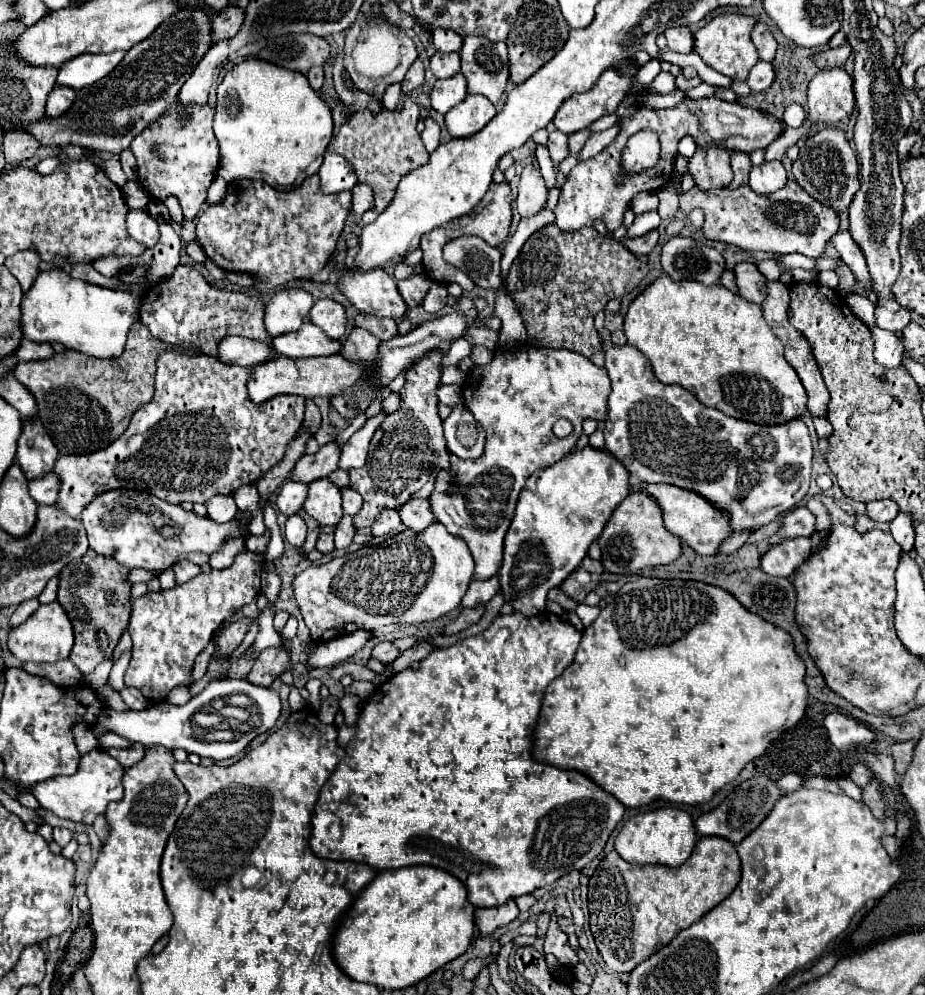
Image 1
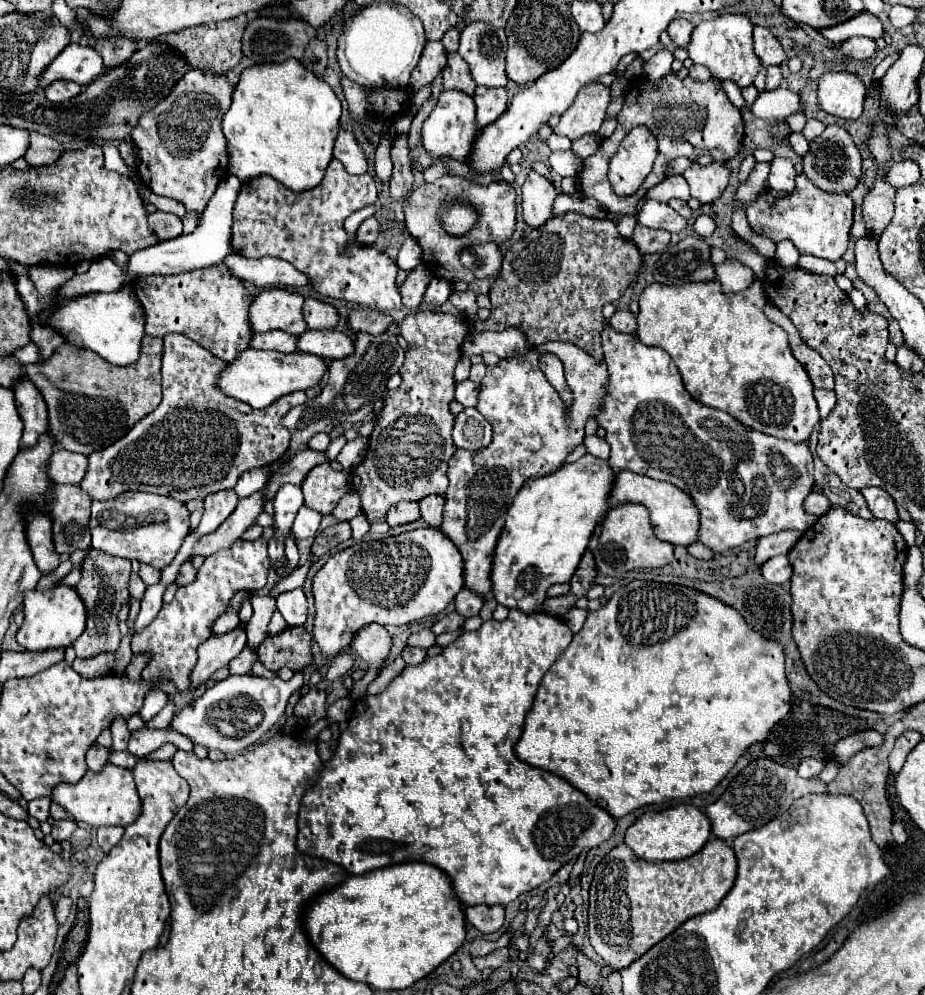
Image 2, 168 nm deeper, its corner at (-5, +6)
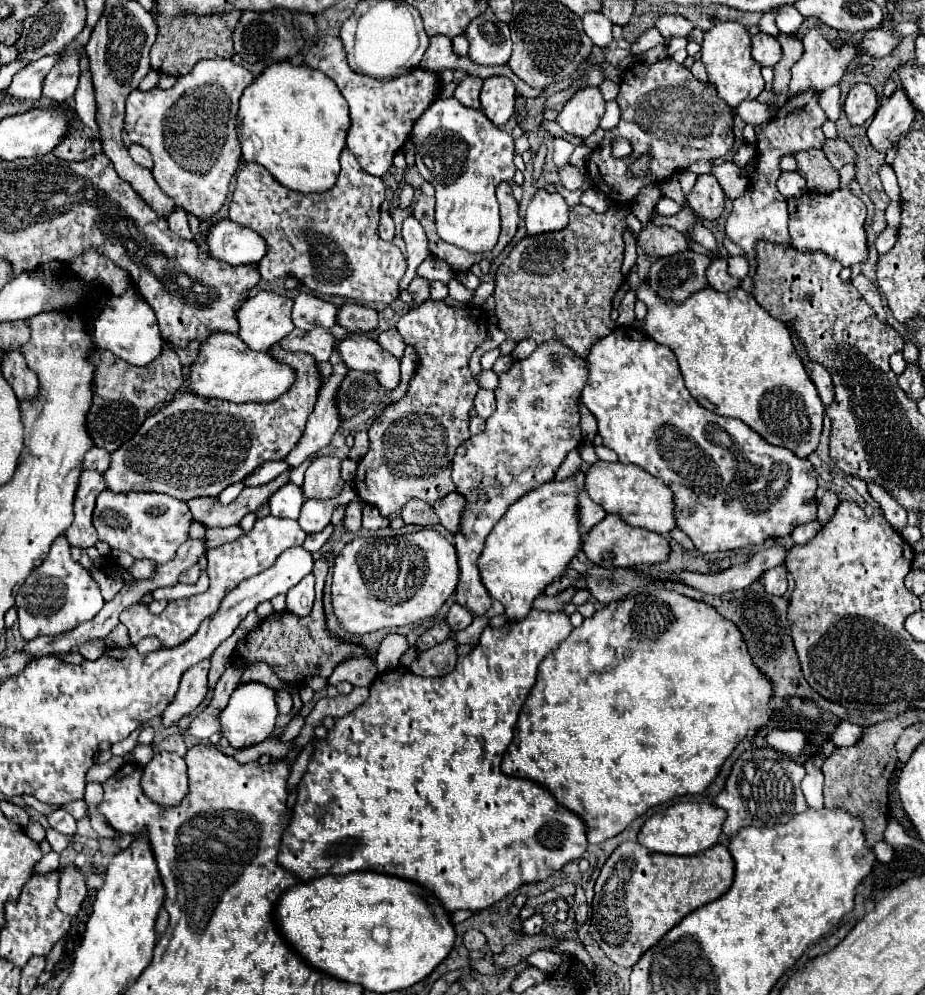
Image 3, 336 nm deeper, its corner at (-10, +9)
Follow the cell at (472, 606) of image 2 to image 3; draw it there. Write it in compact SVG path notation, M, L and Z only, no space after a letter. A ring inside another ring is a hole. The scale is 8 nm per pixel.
M453 604L449 608L449 614L447 614L447 624L451 626L451 632L459 632L459 630L465 630L469 624L471 624L473 616L469 610L463 610L463 606L459 604Z

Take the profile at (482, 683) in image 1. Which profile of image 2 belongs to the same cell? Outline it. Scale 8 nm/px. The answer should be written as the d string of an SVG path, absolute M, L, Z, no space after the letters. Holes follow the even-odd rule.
M510 609L510 615L504 621L490 619L482 623L480 629L460 635L454 643L444 647L440 655L426 657L420 665L406 665L404 671L396 679L392 679L390 685L382 693L370 695L370 697L366 695L358 699L354 705L354 713L350 717L350 727L340 735L340 743L332 759L326 761L326 767L320 773L318 783L302 799L300 813L298 813L298 841L296 841L298 849L306 855L342 865L348 873L354 873L354 875L360 875L378 867L386 867L390 863L424 861L450 875L454 891L458 893L460 901L464 901L464 905L480 905L480 903L508 905L518 895L548 881L564 863L608 841L616 829L616 819L606 809L592 803L586 793L570 785L566 779L556 777L550 771L532 767L520 761L514 753L514 745L518 743L524 729L524 717L534 703L536 689L546 669L554 665L554 661L566 651L566 645L570 645L570 641L572 641L572 631L562 619L546 615L546 613L526 615L520 609Z

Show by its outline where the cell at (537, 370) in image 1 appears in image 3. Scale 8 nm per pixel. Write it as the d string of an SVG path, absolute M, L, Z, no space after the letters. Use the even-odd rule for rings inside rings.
M545 342L541 344L527 360L515 360L511 370L499 374L499 388L495 390L497 396L497 410L487 420L483 434L477 434L463 442L453 458L453 482L457 492L467 498L467 510L461 518L461 528L455 534L455 548L459 558L459 584L455 592L455 602L467 608L473 616L483 616L491 606L491 596L487 594L485 586L481 584L479 570L475 566L479 558L479 550L483 550L483 542L499 522L499 518L507 512L507 508L519 500L523 494L539 488L545 482L551 482L563 460L571 450L581 444L581 428L579 428L579 396L587 382L587 366L583 358L571 354L561 342Z

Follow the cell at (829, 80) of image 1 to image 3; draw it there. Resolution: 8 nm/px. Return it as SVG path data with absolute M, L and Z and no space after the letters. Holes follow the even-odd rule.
M869 84L853 86L847 100L845 100L845 104L843 104L843 112L849 120L849 124L853 124L853 126L861 126L869 118L873 118L877 108L879 108L877 92Z

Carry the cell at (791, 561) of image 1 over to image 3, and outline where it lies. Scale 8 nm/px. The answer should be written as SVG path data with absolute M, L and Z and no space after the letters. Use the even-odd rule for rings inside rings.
M775 566L763 574L763 586L767 594L783 596L787 590L787 572L783 566Z

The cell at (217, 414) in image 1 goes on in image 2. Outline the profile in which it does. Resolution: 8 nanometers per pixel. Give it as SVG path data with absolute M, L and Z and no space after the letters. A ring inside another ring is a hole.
M176 333L166 335L162 353L162 403L150 415L138 421L138 425L134 425L126 437L88 455L88 467L84 479L80 481L80 489L88 493L92 501L106 501L124 491L148 491L156 495L170 495L186 503L190 499L204 499L208 493L234 489L244 471L278 461L290 443L290 433L280 421L292 407L306 401L306 393L290 393L266 409L252 409L250 405L244 405L218 389L218 377L226 365L226 361L214 357L192 339Z

